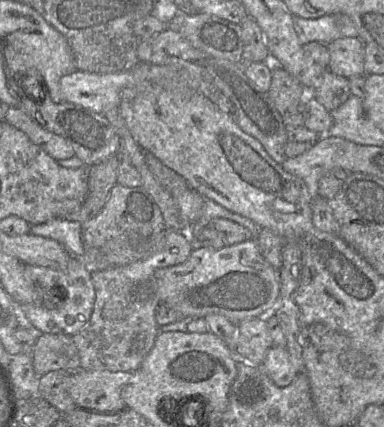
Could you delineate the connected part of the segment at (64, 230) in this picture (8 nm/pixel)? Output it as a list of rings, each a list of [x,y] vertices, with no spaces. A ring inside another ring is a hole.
[[[54,218],[45,223],[31,225],[30,233],[58,241],[72,256],[84,260],[82,223],[64,218]]]

